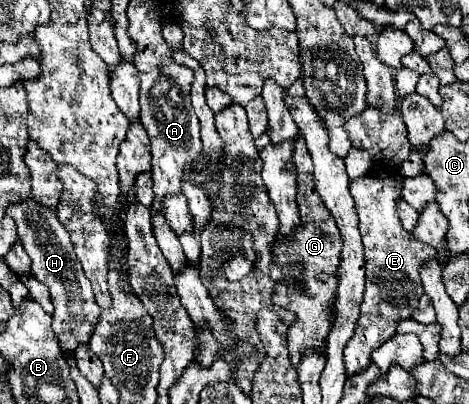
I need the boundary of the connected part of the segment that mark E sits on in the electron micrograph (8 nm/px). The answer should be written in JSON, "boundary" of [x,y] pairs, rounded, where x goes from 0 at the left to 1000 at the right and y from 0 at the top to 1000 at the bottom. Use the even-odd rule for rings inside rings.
{"boundary":[[[825,431],[821,436],[780,433],[748,450],[748,485],[757,495],[757,515],[761,515],[761,535],[765,535],[765,569],[774,584],[774,609],[778,609],[778,728],[774,728],[774,748],[770,748],[770,782],[761,792],[761,812],[753,837],[740,847],[736,856],[736,911],[740,911],[740,931],[757,926],[757,916],[774,916],[774,906],[783,906],[783,896],[791,891],[791,871],[800,861],[808,861],[825,837],[834,837],[846,817],[846,802],[864,787],[876,787],[893,738],[902,733],[902,703],[893,698],[893,658],[902,653],[906,639],[928,639],[932,619],[923,609],[910,609],[902,599],[893,599],[878,574],[864,574],[855,550],[851,550],[851,530],[846,530],[846,505],[855,495],[855,455],[859,455],[859,436],[851,431]]]}

